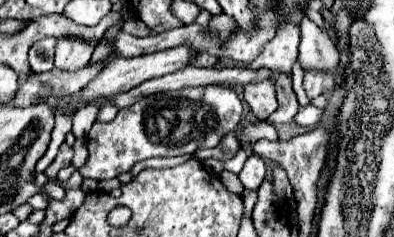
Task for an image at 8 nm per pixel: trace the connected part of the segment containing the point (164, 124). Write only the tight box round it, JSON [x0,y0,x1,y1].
[78,85,242,181]

